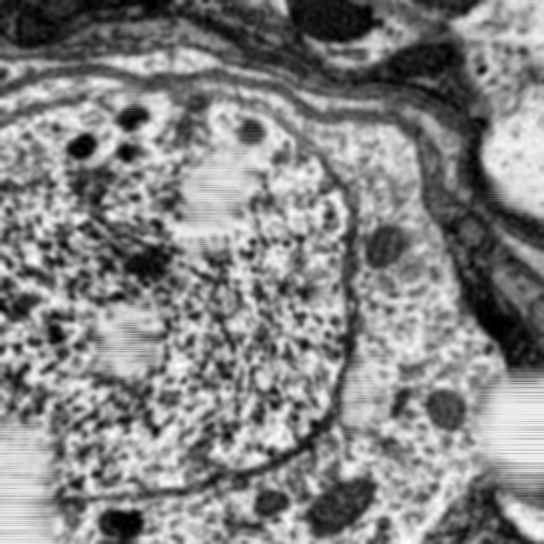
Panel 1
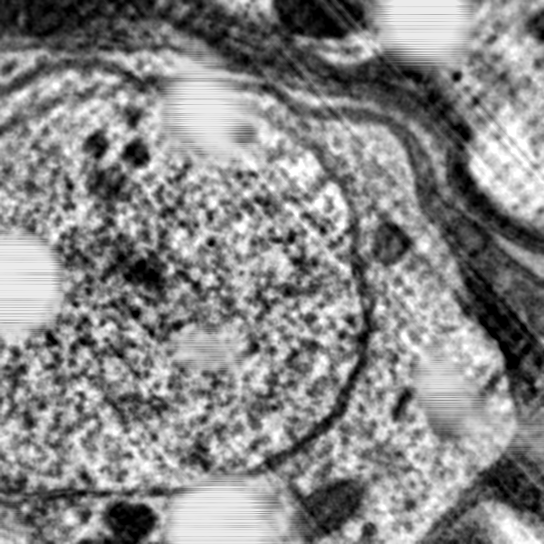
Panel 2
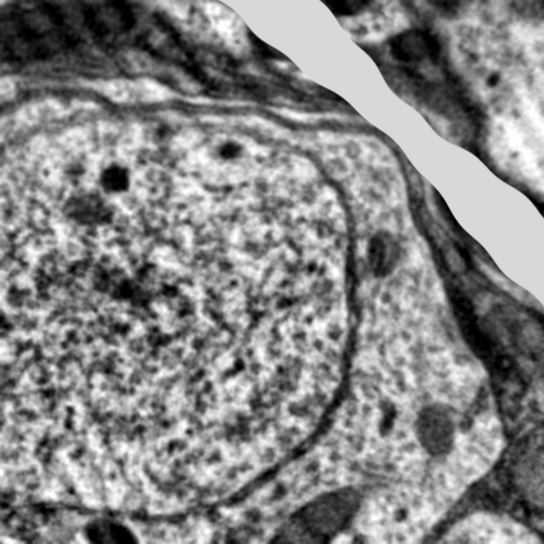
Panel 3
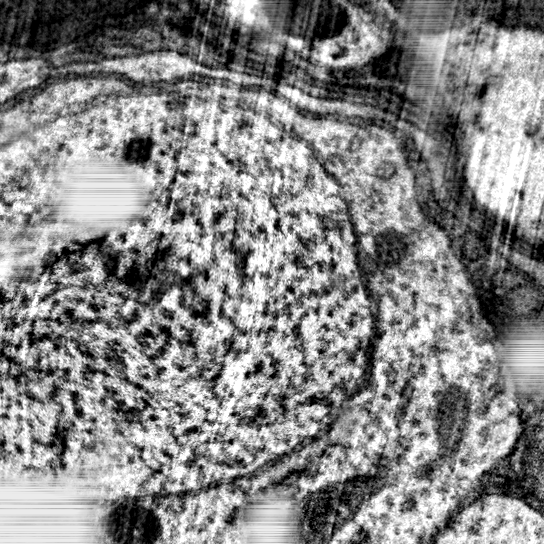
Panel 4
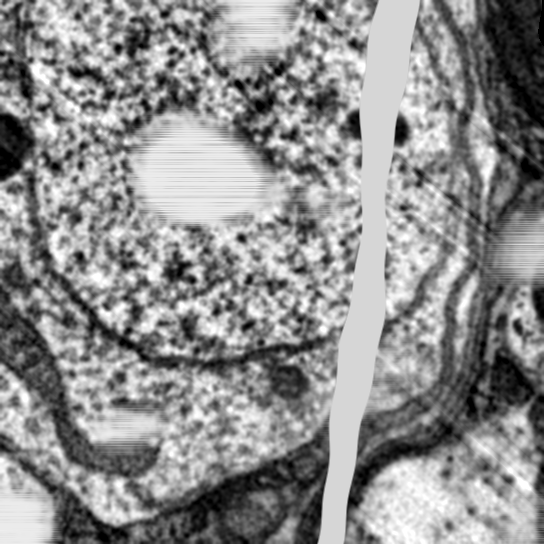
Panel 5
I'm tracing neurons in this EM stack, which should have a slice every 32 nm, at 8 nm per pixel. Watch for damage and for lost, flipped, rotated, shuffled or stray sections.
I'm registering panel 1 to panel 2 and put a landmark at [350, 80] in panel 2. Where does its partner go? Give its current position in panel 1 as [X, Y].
[356, 84]

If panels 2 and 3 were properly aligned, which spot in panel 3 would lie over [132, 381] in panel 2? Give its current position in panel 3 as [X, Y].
[118, 397]

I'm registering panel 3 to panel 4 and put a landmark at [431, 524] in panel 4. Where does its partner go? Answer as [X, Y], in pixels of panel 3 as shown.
[423, 533]

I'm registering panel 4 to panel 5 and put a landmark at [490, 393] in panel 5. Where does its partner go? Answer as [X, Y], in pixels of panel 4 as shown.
[405, 82]

